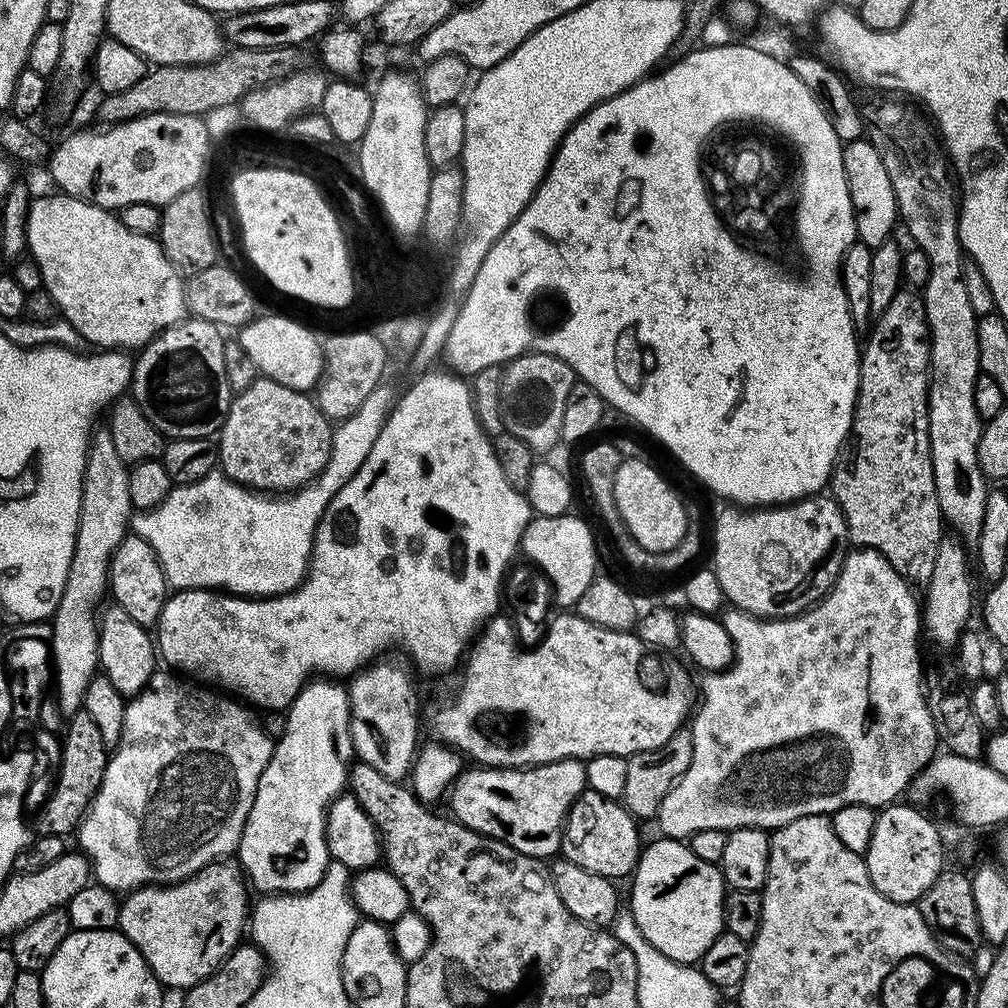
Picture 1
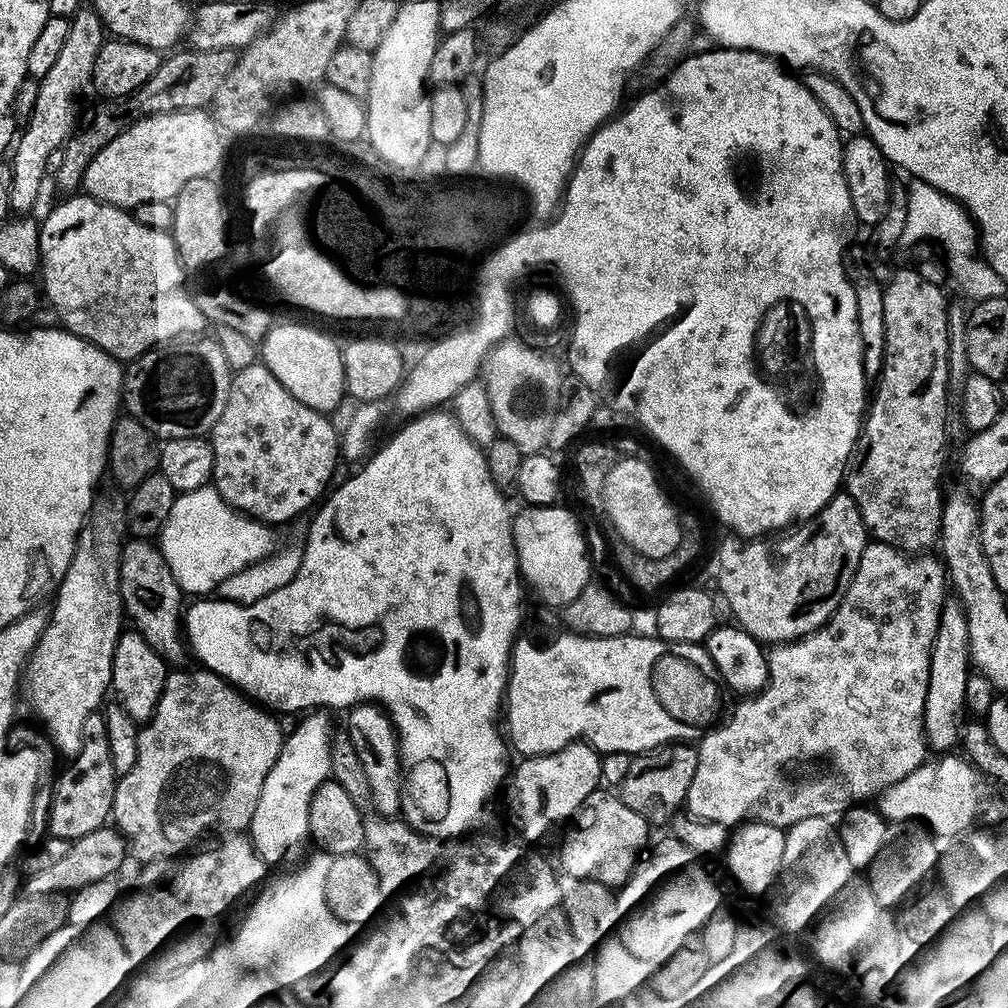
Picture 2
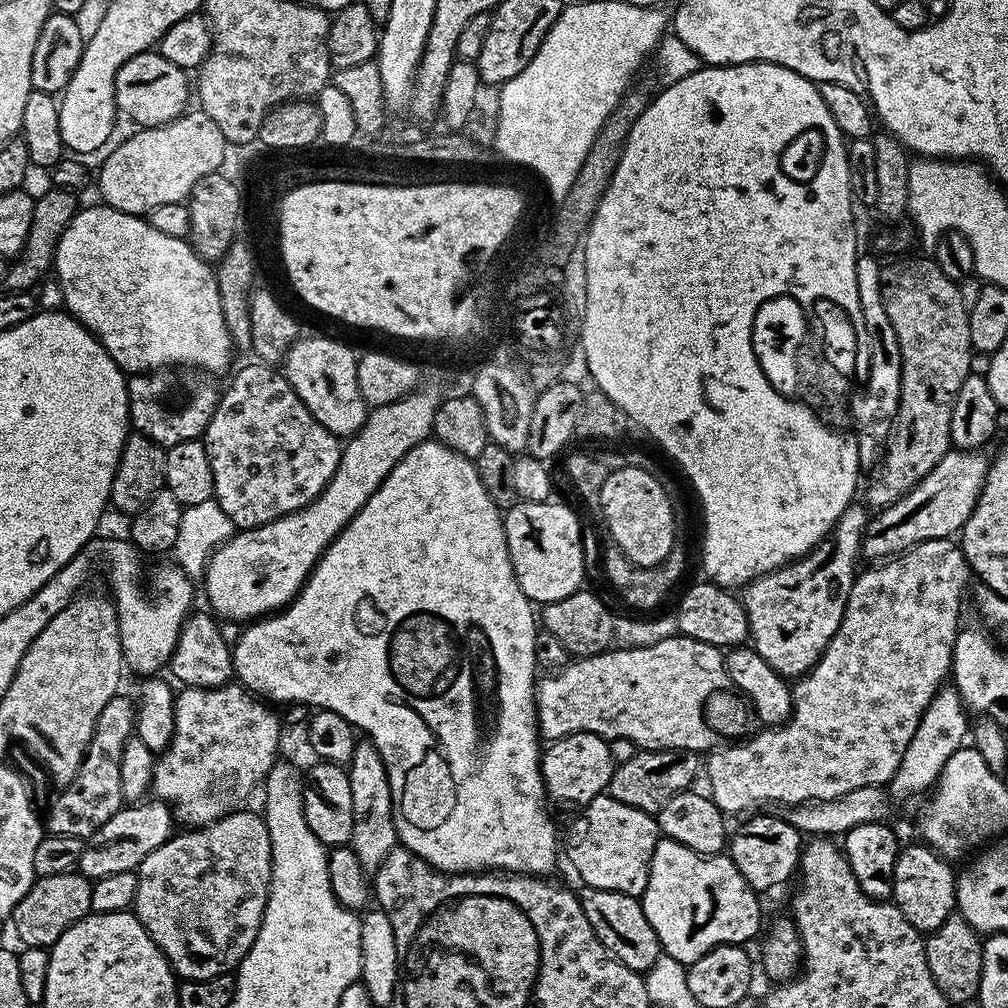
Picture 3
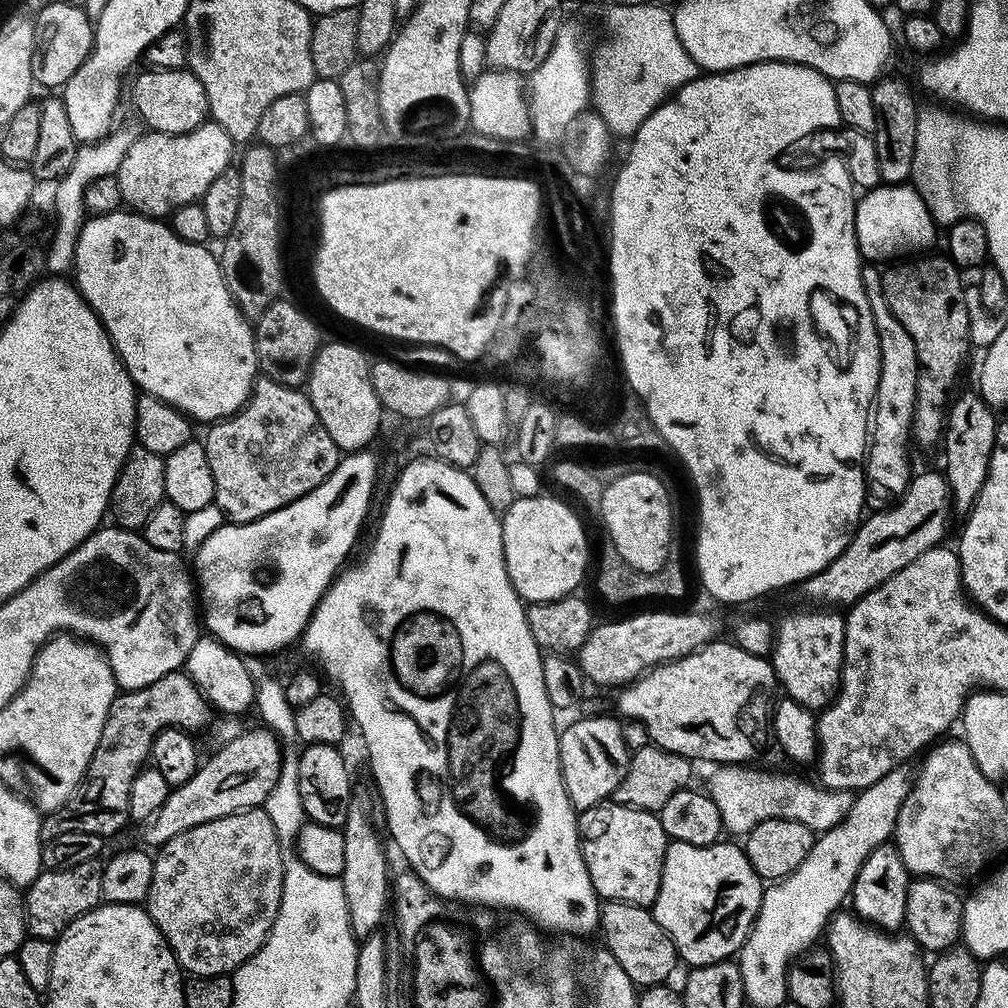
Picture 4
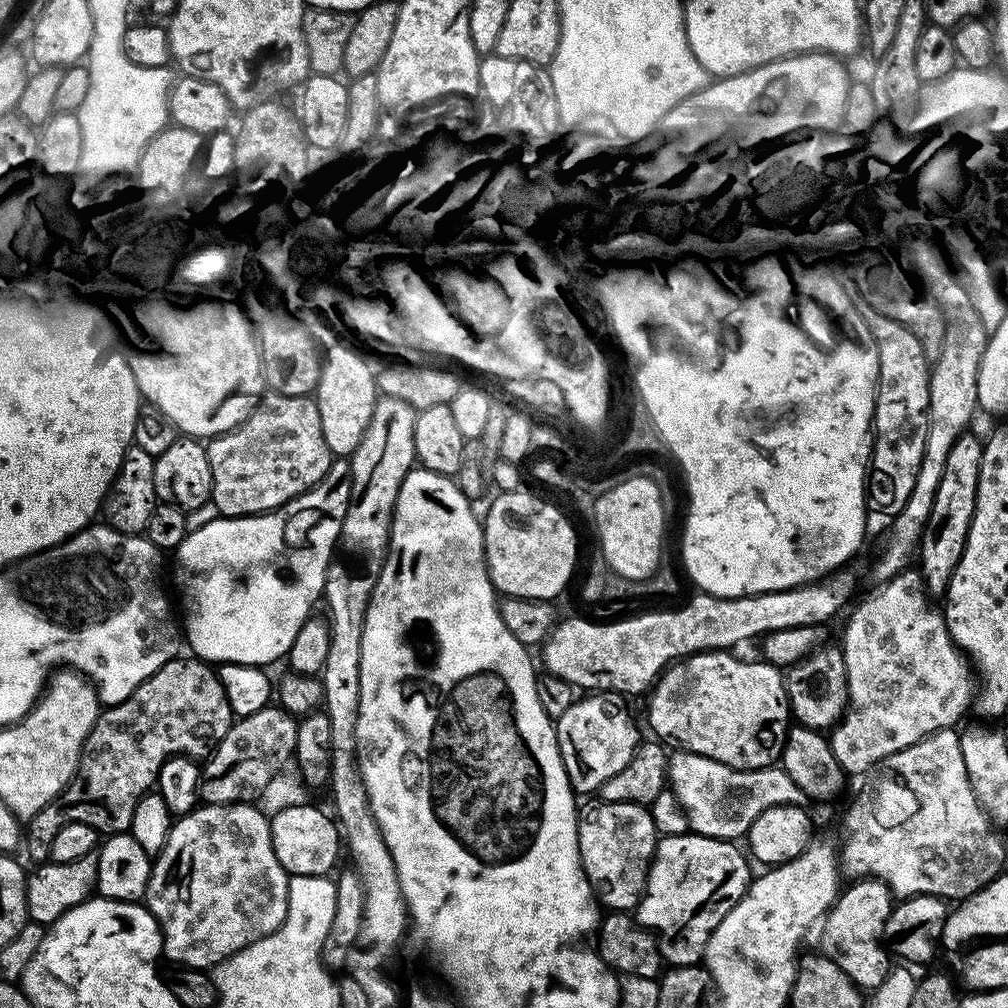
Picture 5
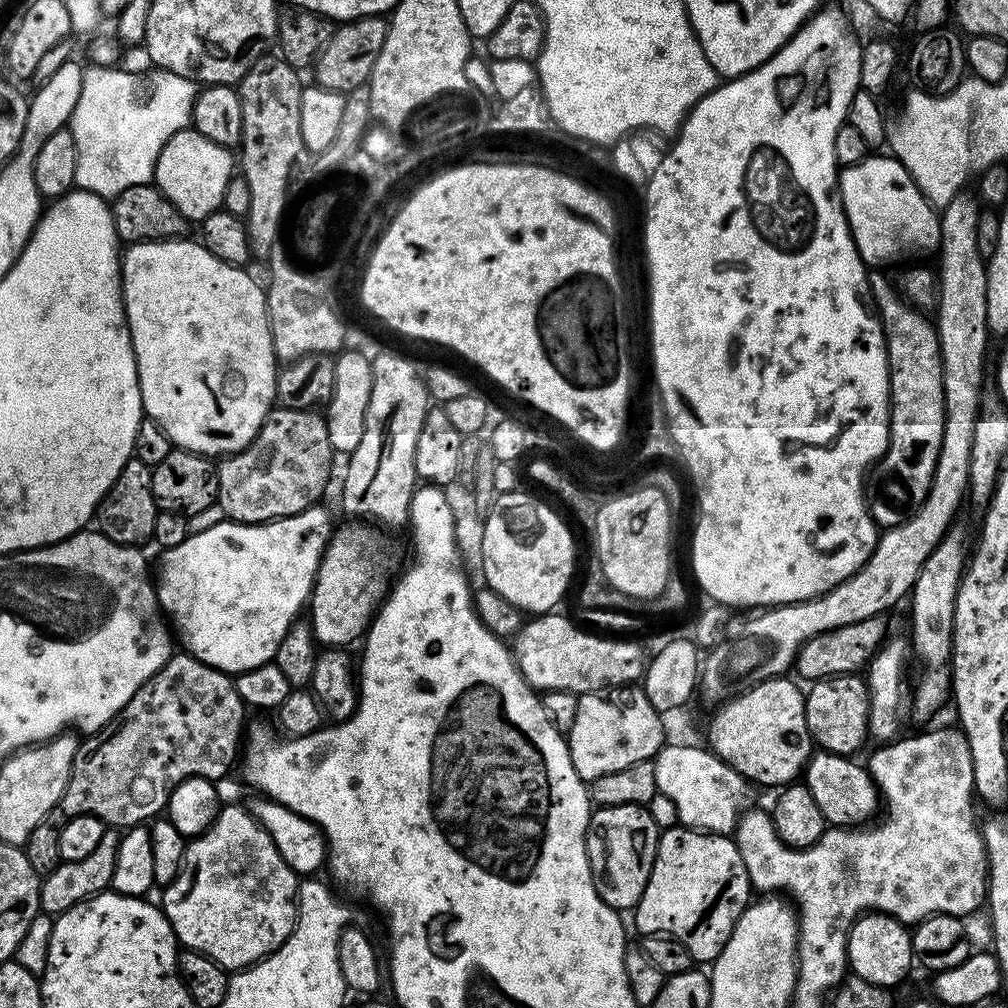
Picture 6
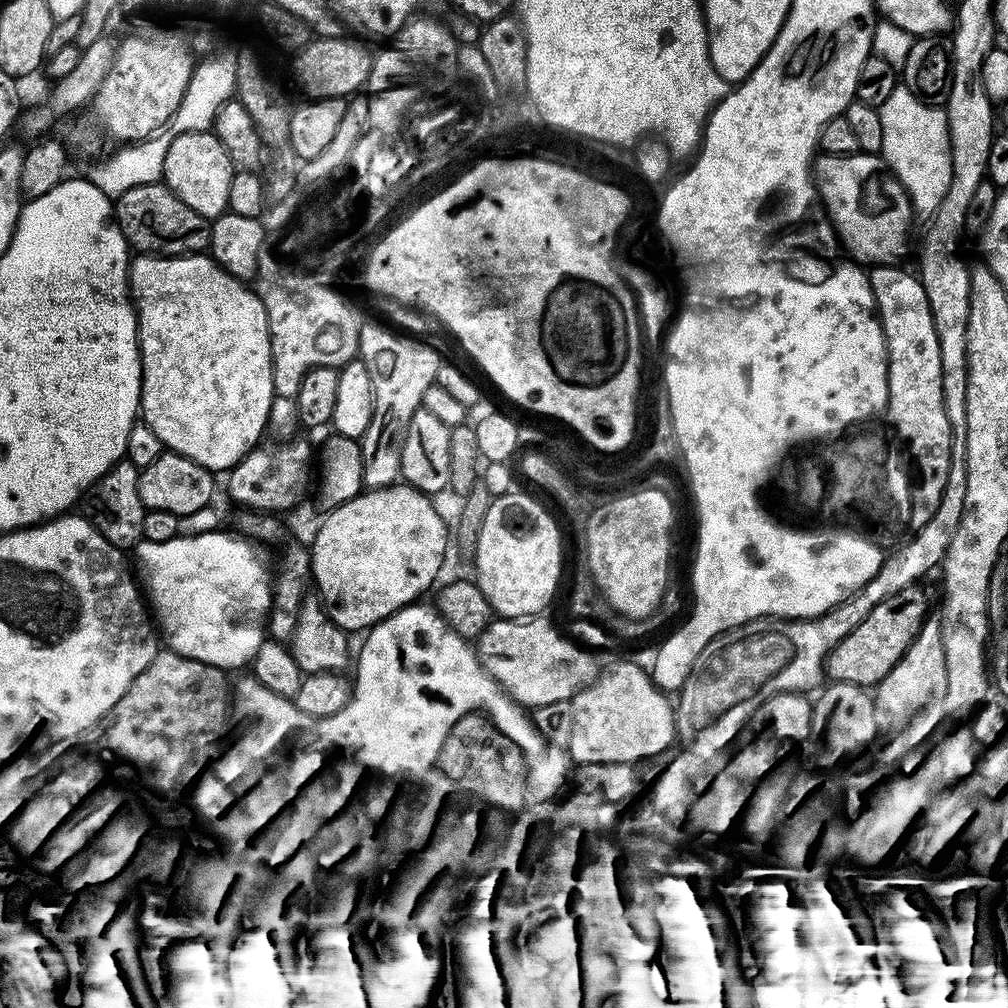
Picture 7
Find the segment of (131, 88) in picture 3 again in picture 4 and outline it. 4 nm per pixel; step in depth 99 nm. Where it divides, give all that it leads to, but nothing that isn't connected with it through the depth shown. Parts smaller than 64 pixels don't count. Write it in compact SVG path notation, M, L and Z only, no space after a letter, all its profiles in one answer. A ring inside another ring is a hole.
M150 68L147 71L138 75L132 86L132 102L151 131L177 136L194 131L207 121L209 100L205 87L194 73L187 68L168 71Z

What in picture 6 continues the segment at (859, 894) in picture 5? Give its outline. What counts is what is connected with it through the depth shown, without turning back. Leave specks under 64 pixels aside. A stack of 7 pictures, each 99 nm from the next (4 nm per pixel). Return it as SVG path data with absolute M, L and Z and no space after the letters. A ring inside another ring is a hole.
M868 912L863 916L859 916L852 923L852 927L848 929L848 967L851 975L858 979L864 979L876 987L892 990L895 984L900 984L907 978L908 971L912 968L912 960L914 961L912 932L902 921L887 916L885 912Z

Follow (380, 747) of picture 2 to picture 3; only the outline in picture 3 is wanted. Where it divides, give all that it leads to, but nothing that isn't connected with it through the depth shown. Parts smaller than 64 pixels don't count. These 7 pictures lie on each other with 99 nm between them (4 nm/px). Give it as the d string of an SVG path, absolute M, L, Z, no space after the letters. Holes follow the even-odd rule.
M370 742L357 743L346 771L350 778L350 794L354 794L354 826L350 847L363 866L379 865L391 848L397 847L396 821L392 819L392 791L388 771Z

